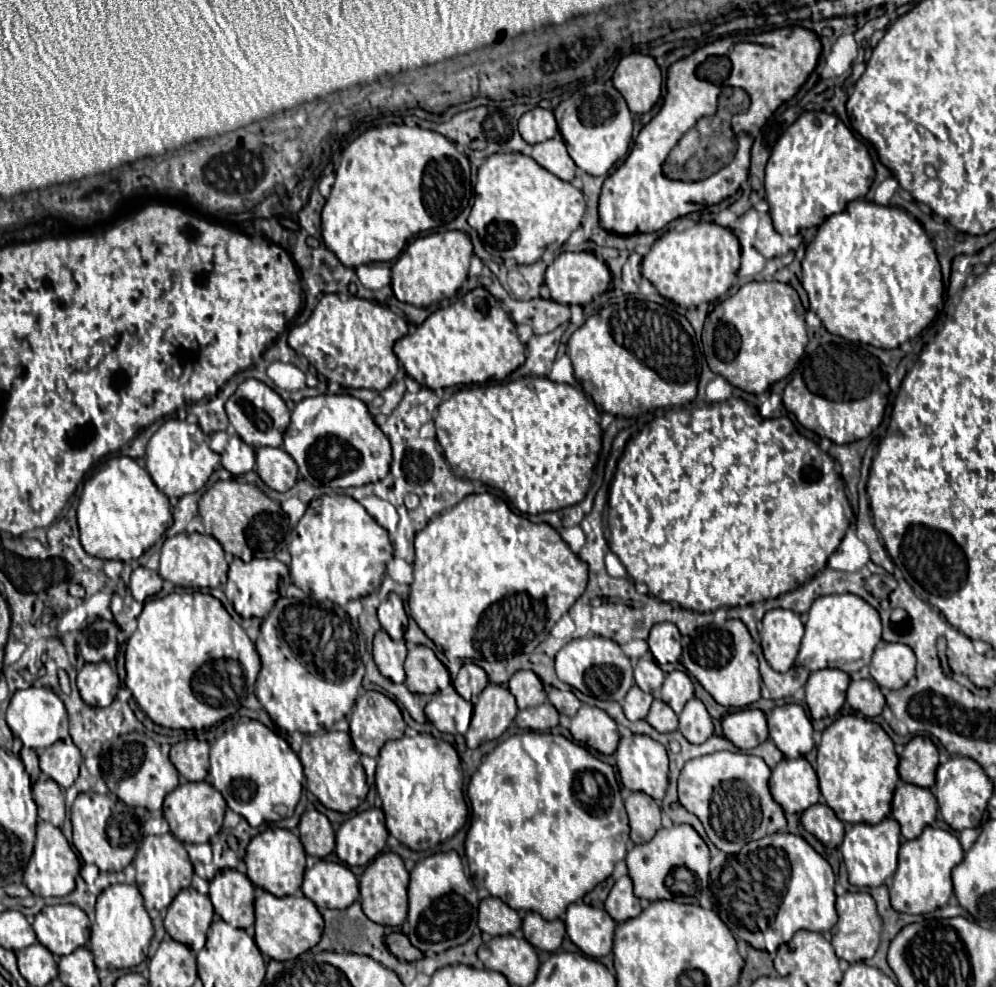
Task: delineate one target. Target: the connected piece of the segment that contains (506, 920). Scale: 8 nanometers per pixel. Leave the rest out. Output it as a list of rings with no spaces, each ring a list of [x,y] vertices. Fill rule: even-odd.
[[[486,897],[480,901],[478,927],[490,935],[508,935],[520,929],[520,915],[500,899]]]

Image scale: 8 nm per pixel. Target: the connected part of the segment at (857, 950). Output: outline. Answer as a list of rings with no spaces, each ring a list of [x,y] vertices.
[[[844,893],[836,899],[836,911],[838,911],[838,923],[832,929],[832,947],[840,959],[846,959],[848,963],[866,961],[874,957],[878,943],[880,943],[880,929],[882,919],[876,913],[876,903],[870,893]]]

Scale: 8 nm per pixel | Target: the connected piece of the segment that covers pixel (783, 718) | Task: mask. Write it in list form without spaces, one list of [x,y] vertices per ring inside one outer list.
[[[786,703],[774,707],[774,711],[768,715],[768,727],[770,739],[788,759],[804,757],[814,747],[814,729],[802,705]]]

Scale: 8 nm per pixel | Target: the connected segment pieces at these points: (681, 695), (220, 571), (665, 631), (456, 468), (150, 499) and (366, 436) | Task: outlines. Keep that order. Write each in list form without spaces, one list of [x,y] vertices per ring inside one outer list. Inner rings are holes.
[[[672,671],[662,685],[662,701],[666,701],[674,713],[680,713],[682,707],[694,697],[694,683],[684,671]]]
[[[178,533],[174,537],[168,537],[162,545],[162,557],[160,557],[158,573],[162,579],[178,585],[178,587],[220,587],[227,581],[228,562],[224,559],[222,545],[202,533]]]
[[[672,623],[654,625],[652,631],[650,631],[650,637],[648,637],[648,645],[650,645],[650,651],[652,651],[654,659],[660,665],[676,663],[680,653],[682,653],[680,631]]]
[[[522,377],[496,385],[474,385],[456,391],[438,407],[436,439],[452,473],[462,479],[478,479],[484,485],[506,493],[516,509],[528,515],[558,511],[584,499],[592,469],[602,447],[600,413],[594,403],[568,383],[554,383],[548,377]]]
[[[110,457],[84,483],[78,505],[82,547],[98,559],[132,561],[150,549],[172,525],[168,497],[154,485],[148,471],[132,457]]]
[[[318,395],[318,397],[306,397],[300,403],[296,403],[292,411],[290,427],[284,433],[282,447],[294,457],[304,481],[316,487],[346,489],[346,487],[360,487],[366,483],[376,483],[388,475],[390,463],[392,463],[392,447],[390,447],[388,437],[376,425],[368,407],[352,395]]]

